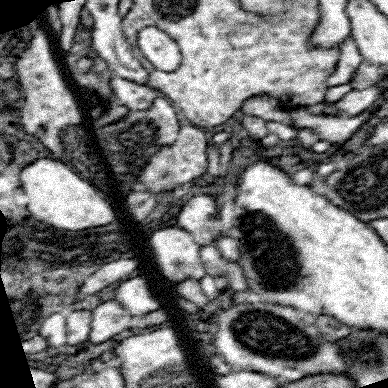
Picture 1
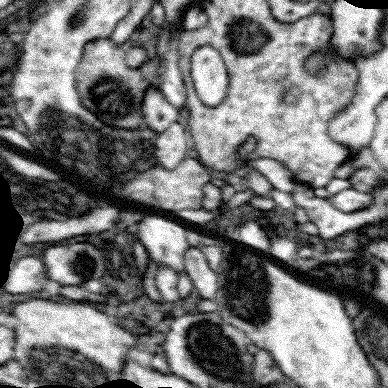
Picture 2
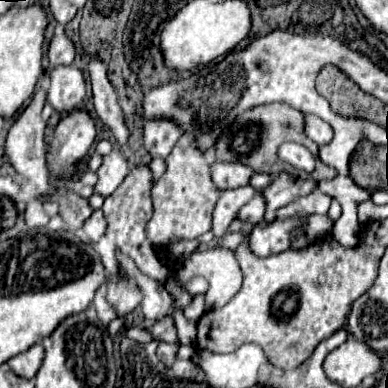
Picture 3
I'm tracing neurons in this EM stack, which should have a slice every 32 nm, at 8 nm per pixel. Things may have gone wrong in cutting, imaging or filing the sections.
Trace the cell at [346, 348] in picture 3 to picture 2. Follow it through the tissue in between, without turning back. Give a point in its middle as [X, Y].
[357, 21]

